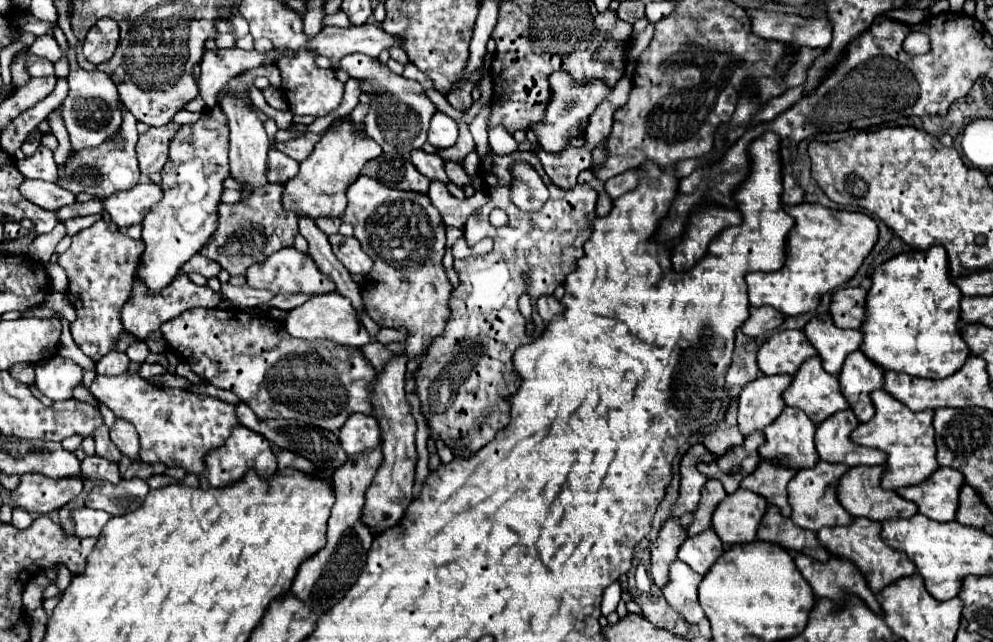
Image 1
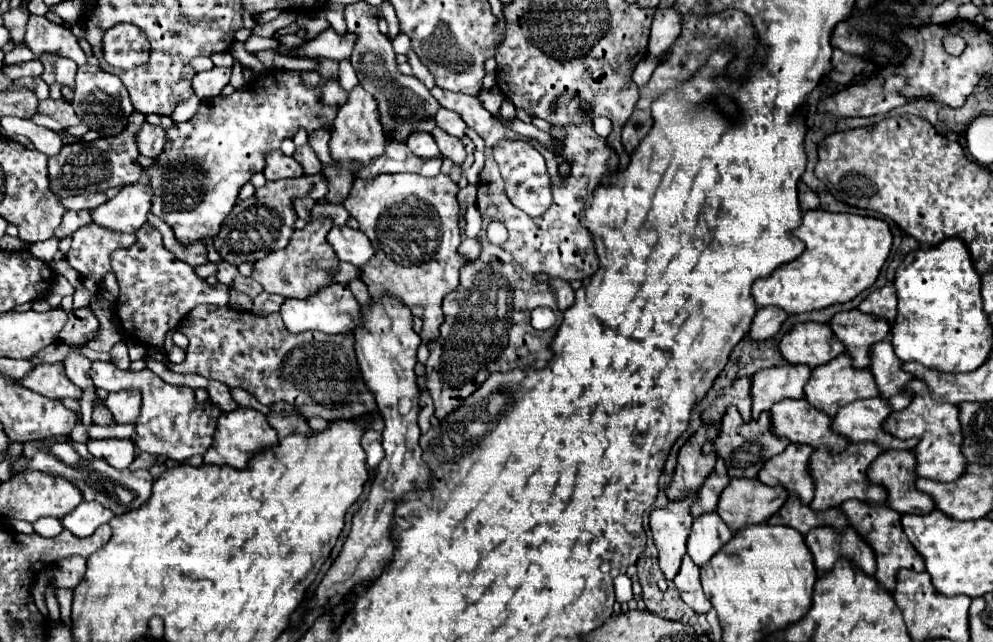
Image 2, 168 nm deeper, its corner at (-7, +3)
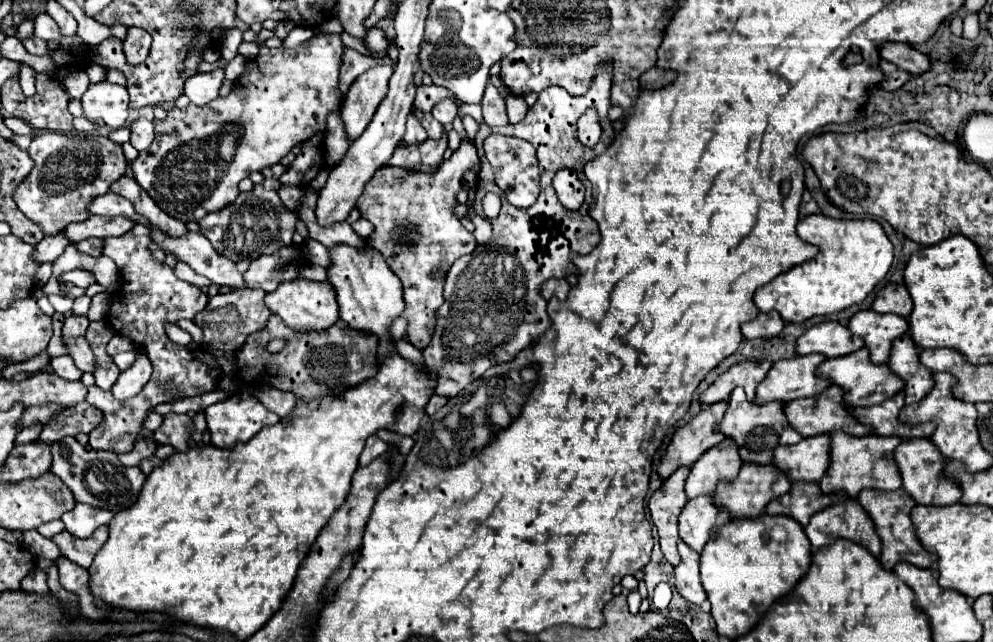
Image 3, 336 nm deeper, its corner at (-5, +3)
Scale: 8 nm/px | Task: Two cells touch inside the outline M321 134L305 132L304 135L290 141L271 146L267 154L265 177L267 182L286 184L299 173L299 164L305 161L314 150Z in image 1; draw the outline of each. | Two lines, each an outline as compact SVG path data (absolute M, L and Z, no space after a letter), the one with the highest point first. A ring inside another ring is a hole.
M305 132L304 135L290 141L280 142L275 144L275 149L288 155L300 164L301 161L305 161L311 151L314 150L316 143L318 143L321 134L314 134L311 132Z
M269 148L267 154L267 168L265 177L267 182L275 184L286 184L299 173L299 163L288 155L275 149Z

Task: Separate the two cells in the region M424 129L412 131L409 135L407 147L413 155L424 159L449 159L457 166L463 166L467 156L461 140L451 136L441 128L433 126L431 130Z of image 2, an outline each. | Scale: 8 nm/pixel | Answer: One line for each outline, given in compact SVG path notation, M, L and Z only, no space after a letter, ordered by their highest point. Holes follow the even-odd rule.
M433 126L429 133L433 135L435 143L439 150L441 150L442 156L444 159L449 159L453 164L457 164L457 166L463 166L463 162L467 156L467 152L465 152L465 148L463 148L463 144L461 140L455 136L451 136L445 131L441 131L441 128Z
M424 129L412 131L406 143L409 151L413 152L413 155L424 159L444 159L441 150L439 150L437 143L435 143L433 135L429 133L429 130L425 130L426 132L423 132Z

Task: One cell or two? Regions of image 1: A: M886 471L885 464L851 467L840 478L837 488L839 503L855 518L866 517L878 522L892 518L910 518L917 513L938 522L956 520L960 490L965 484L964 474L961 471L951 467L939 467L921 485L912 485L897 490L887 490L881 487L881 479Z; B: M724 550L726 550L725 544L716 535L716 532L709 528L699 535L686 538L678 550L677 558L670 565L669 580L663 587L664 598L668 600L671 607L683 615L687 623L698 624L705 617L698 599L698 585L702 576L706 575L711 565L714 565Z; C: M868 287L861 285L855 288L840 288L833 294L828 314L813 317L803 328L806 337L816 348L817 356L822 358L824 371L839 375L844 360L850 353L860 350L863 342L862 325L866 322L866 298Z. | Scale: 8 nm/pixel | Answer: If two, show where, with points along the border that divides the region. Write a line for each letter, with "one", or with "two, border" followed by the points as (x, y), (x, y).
A: two, border (897, 490), (900, 495), (911, 500), (917, 506), (919, 512)
B: two, border (677, 558), (689, 566), (701, 576)
C: two, border (828, 314), (838, 327), (860, 330)

